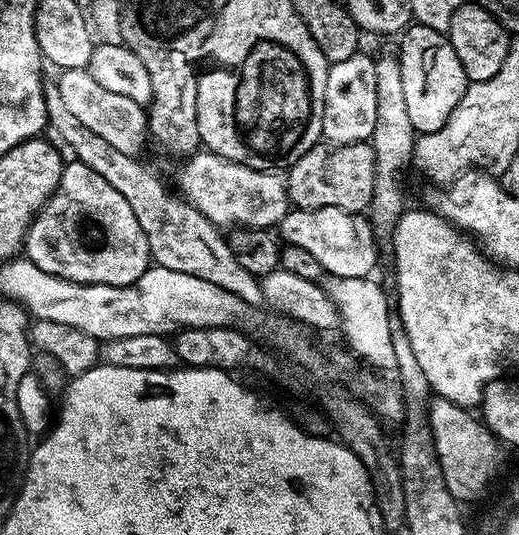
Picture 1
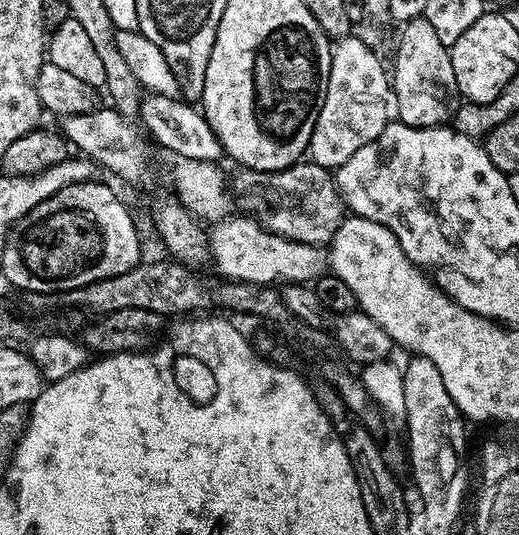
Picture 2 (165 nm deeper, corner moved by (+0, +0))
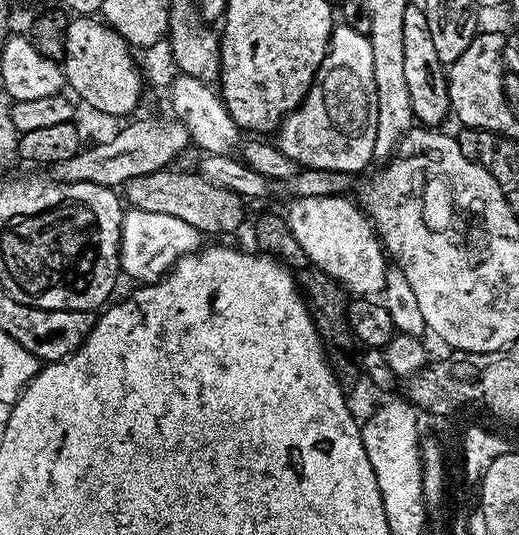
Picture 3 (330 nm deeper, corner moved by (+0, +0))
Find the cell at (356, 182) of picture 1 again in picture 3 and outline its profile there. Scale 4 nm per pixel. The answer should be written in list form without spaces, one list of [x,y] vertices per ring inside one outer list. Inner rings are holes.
[[[161,170],[138,178],[130,178],[123,185],[122,196],[131,207],[150,210],[154,214],[174,214],[182,222],[190,222],[201,234],[232,232],[244,220],[244,204],[240,193],[214,180],[207,180],[199,171],[172,172]]]

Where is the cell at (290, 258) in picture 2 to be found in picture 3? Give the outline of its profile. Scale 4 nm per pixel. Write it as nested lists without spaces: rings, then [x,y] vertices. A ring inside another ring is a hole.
[[[129,207],[122,218],[120,231],[120,270],[137,285],[155,284],[177,260],[202,247],[202,234],[190,222],[174,218],[174,214],[154,214],[150,210]]]

